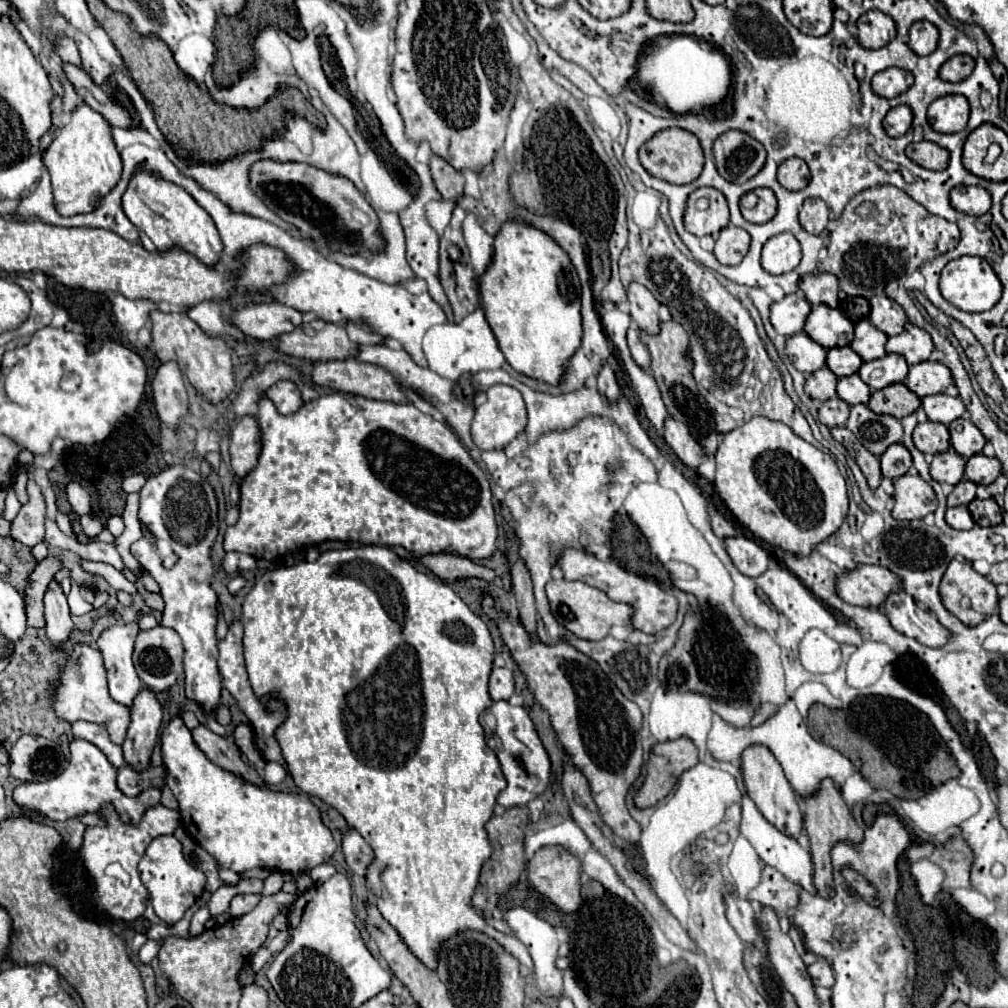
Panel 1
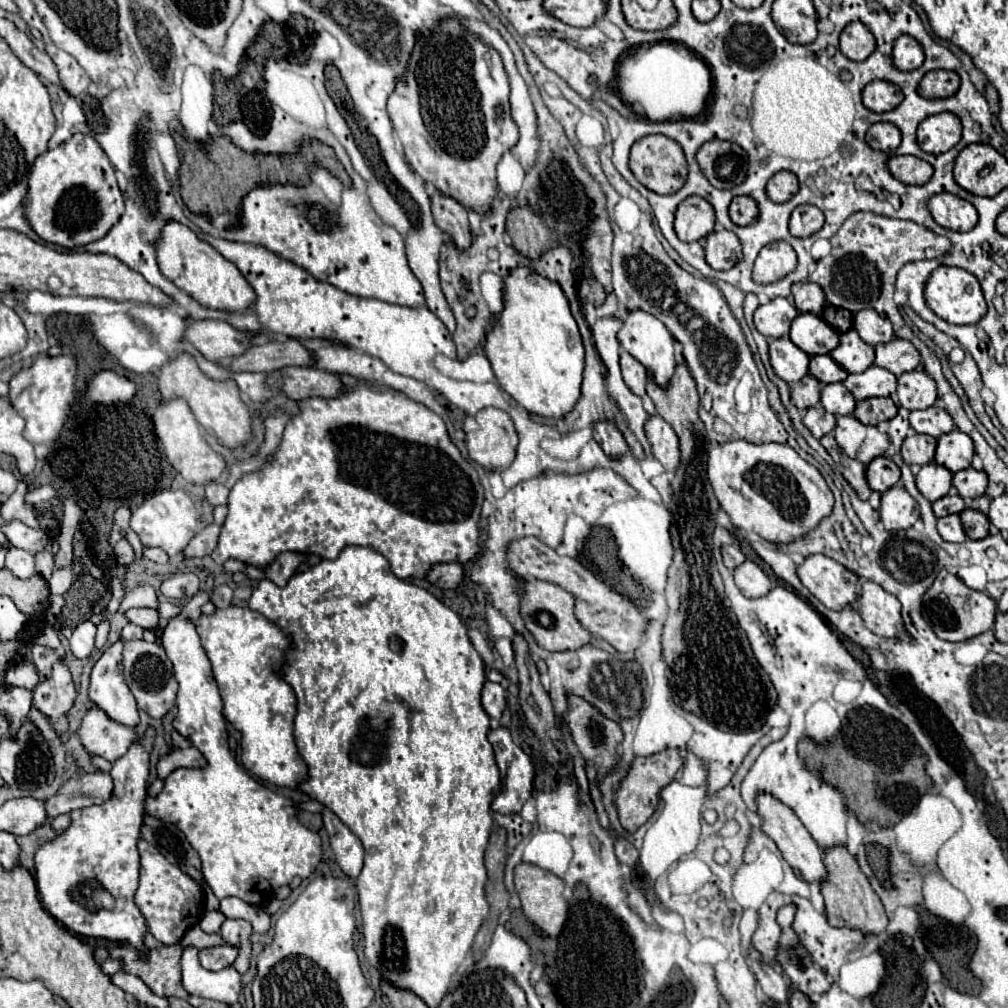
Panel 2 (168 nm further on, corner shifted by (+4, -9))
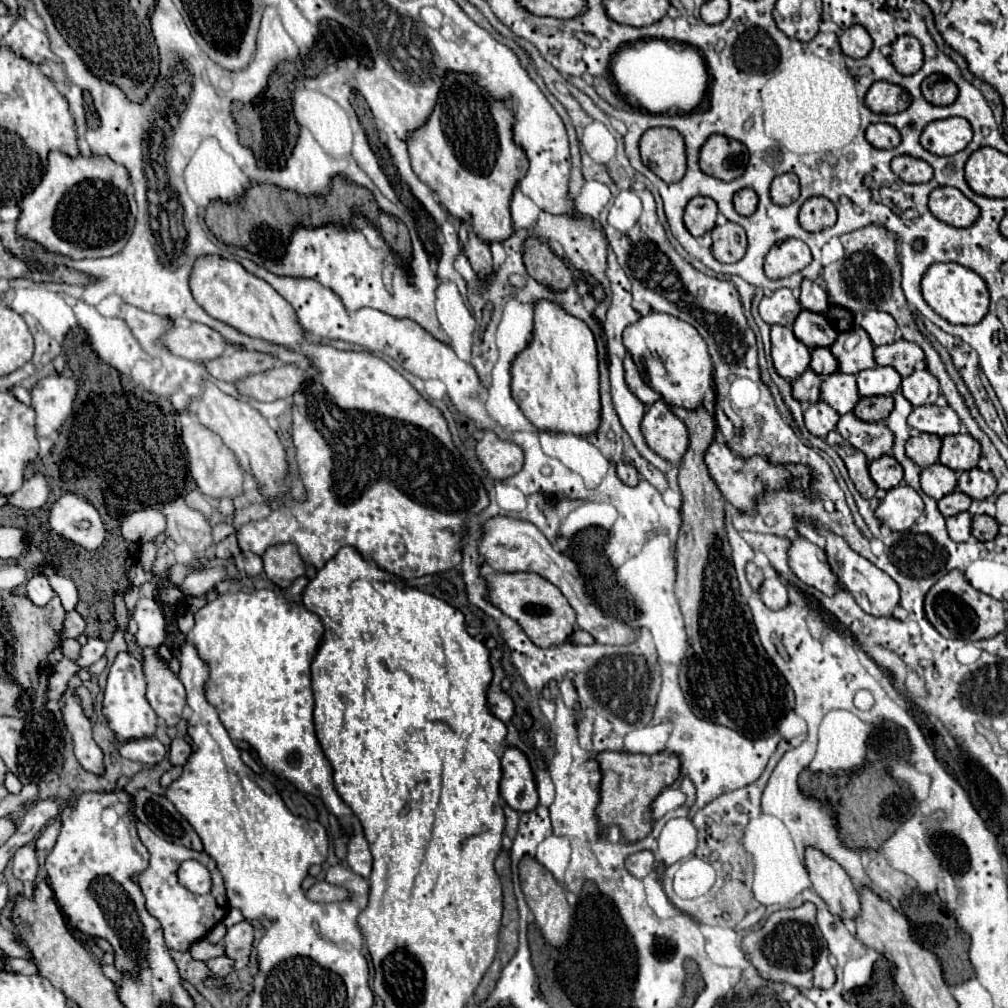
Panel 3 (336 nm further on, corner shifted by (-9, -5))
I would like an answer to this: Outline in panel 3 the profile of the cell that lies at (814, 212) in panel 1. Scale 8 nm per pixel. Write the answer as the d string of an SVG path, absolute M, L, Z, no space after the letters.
M809 198L799 212L799 224L807 232L821 232L823 228L833 226L837 220L837 212L831 200L827 198Z

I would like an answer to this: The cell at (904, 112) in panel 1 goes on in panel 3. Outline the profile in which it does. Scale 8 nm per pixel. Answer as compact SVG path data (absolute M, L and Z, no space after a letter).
M871 124L867 128L865 136L867 136L869 144L873 144L875 148L885 148L885 150L895 148L901 142L899 130L895 130L895 126L891 126L891 124Z

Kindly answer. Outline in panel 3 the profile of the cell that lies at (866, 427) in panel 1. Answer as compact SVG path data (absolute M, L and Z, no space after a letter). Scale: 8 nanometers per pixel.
M853 412L841 416L837 432L857 450L861 450L869 460L891 454L891 446L895 442L895 436L891 430L887 430L885 422L863 422L855 418Z

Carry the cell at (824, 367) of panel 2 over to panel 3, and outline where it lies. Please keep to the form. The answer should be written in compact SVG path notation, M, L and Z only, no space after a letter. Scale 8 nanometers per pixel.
M815 348L811 352L811 368L819 374L819 376L829 376L839 372L839 362L837 358L831 354L829 348Z

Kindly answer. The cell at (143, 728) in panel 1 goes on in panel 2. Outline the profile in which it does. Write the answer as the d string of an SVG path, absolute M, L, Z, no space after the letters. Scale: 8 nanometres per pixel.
M148 728L142 744L130 746L130 750L114 762L110 770L114 780L112 796L98 806L72 810L70 826L34 854L36 886L42 906L62 922L68 932L130 944L140 958L146 958L148 952L144 946L148 926L134 904L140 870L136 844L144 814L152 742L154 730Z

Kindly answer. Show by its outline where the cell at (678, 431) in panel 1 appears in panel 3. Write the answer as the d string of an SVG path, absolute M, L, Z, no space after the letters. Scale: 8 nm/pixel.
M663 400L649 406L641 422L647 444L665 460L679 466L687 452L687 428Z

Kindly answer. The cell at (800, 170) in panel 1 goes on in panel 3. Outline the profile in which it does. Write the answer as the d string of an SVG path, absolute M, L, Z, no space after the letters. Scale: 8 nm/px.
M781 174L775 176L773 184L771 184L771 200L779 206L787 206L791 202L795 202L801 194L801 186L799 186L799 178L795 174Z

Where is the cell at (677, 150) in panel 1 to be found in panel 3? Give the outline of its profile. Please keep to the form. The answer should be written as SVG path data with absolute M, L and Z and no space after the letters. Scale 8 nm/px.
M651 128L641 136L641 160L663 182L679 182L687 172L683 136L673 128Z

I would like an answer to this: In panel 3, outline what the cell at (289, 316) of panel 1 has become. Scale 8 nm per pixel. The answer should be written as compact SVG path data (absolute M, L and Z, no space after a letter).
M197 322L189 326L173 326L161 340L173 354L199 362L219 358L219 354L223 354L229 346L217 330L211 330L209 326Z

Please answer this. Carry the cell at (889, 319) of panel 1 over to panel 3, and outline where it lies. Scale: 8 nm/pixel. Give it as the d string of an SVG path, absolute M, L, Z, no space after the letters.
M881 310L857 312L855 322L869 334L869 338L875 346L893 344L897 338L897 322L887 312L881 312Z

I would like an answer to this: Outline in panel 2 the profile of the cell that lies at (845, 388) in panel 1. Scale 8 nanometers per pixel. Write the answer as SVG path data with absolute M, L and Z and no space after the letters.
M834 382L834 384L824 384L822 386L820 404L824 406L826 412L830 412L834 416L842 416L842 414L852 414L854 406L856 406L856 400L846 390L846 386L842 382Z

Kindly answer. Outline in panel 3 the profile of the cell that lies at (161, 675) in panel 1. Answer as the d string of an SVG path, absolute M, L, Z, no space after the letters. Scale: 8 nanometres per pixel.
M141 646L139 652L147 680L147 700L157 716L167 722L167 726L175 726L187 704L185 686L155 648Z

